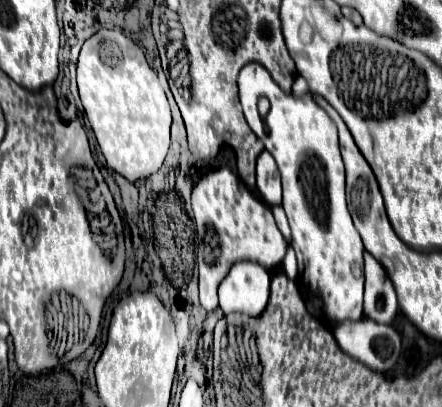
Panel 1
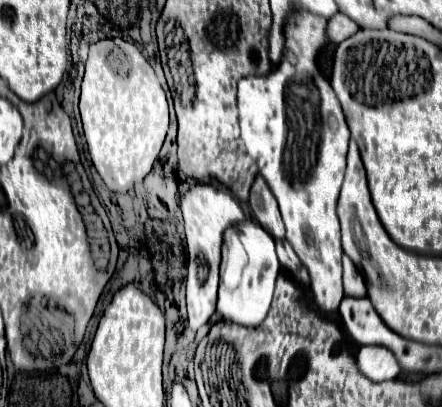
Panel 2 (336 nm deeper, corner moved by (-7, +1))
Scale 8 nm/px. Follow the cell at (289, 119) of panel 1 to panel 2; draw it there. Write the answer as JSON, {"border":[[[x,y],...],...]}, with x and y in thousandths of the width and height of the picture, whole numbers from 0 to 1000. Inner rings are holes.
{"border":[[[670,27],[647,57],[647,125],[661,125],[665,150],[643,140],[629,170],[615,174],[611,184],[543,194],[538,273],[543,273],[543,317],[548,317],[552,361],[561,381],[579,391],[588,430],[602,440],[611,469],[620,474],[633,504],[638,538],[647,553],[647,587],[656,592],[679,641],[683,646],[692,641],[710,744],[719,730],[719,754],[733,769],[760,769],[778,735],[778,705],[774,705],[778,612],[774,612],[774,587],[769,587],[769,543],[760,528],[760,494],[765,494],[765,474],[778,445],[792,322],[778,297],[760,229],[751,224],[747,204],[733,194],[733,184],[715,165],[715,130],[733,111],[738,111],[738,47],[692,32],[692,27]],[[742,283],[760,287],[765,297],[760,322],[747,312]]]}

